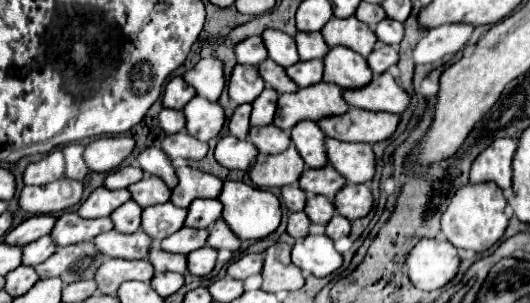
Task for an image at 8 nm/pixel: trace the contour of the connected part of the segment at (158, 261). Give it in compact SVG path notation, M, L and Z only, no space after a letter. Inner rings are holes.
M154 246L148 254L148 262L156 268L156 272L186 272L188 270L188 260L186 256L180 254L168 254L162 248Z

